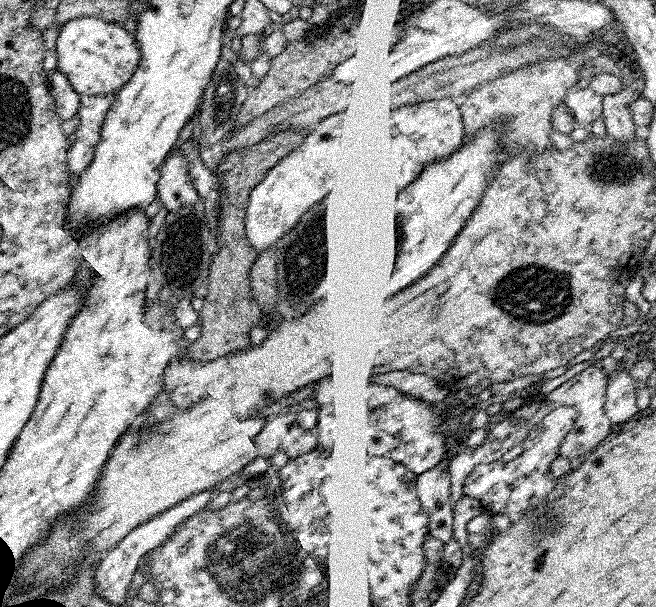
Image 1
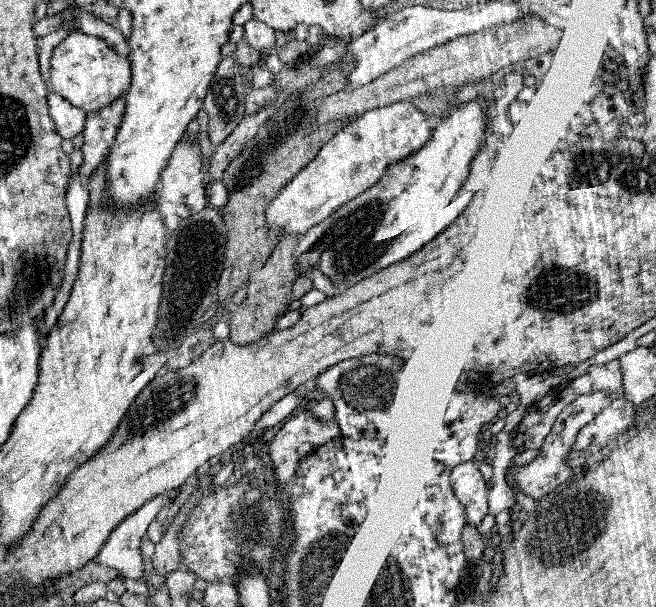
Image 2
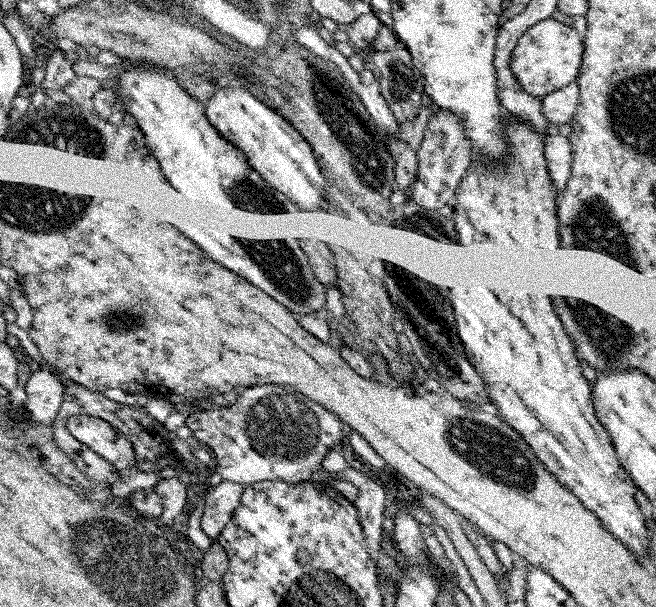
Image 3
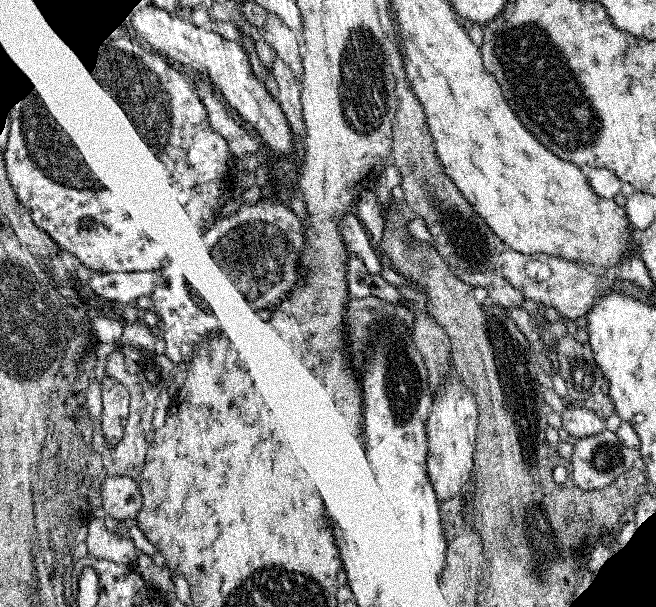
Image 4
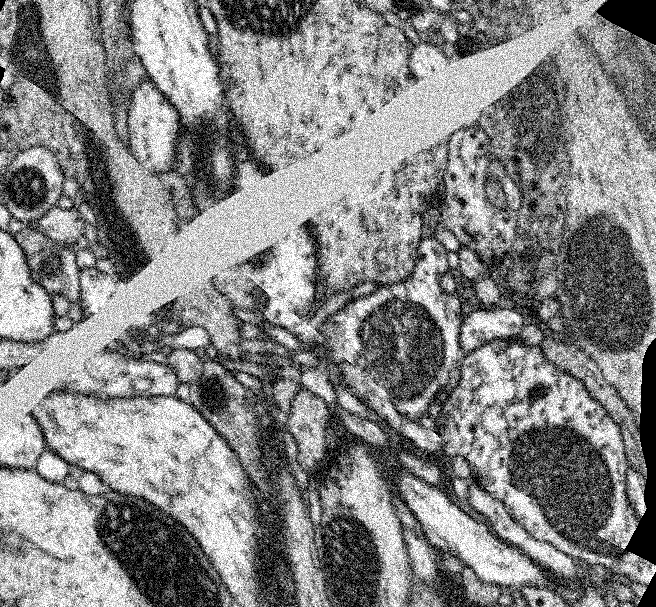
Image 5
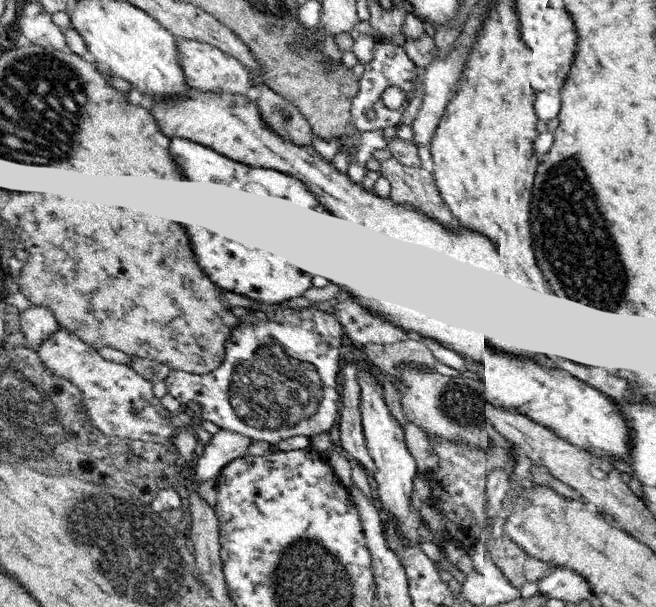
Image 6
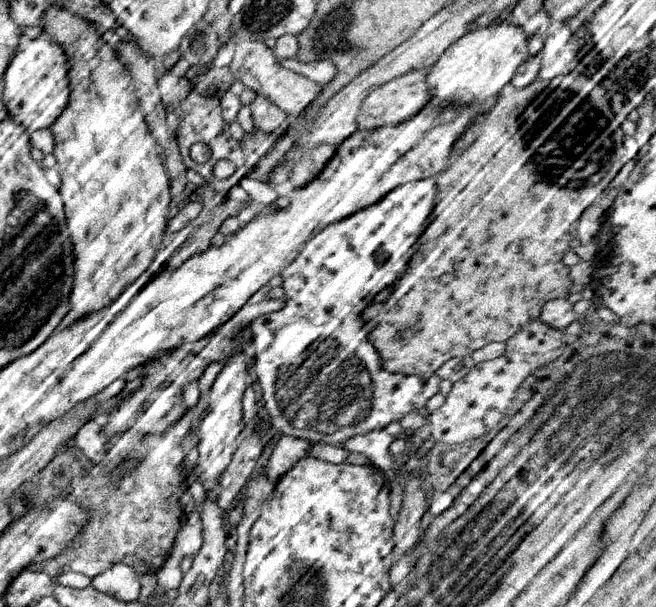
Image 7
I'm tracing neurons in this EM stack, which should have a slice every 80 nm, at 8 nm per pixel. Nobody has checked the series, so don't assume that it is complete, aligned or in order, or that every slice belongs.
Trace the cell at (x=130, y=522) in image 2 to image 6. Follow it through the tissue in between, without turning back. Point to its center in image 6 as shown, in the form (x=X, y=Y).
(x=563, y=584)

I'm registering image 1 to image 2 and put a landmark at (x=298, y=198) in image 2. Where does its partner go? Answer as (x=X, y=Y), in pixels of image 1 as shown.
(x=285, y=188)

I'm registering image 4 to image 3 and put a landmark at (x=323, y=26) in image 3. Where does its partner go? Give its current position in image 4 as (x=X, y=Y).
(x=565, y=454)

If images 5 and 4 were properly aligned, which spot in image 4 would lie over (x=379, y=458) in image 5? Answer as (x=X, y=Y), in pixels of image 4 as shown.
(x=323, y=187)

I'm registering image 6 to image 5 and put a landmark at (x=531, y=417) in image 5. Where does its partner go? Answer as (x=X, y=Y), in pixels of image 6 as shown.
(x=271, y=536)

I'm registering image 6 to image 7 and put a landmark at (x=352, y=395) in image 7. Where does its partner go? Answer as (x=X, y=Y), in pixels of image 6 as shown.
(x=248, y=390)

